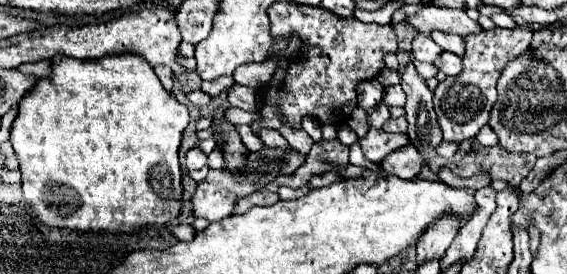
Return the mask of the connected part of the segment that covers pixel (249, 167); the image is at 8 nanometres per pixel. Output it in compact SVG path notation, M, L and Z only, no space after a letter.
M290 153L290 155L282 155L282 159L268 159L268 157L264 157L264 155L250 155L248 157L248 161L246 161L246 167L242 169L242 171L236 171L236 173L230 173L230 171L226 171L226 169L218 169L218 171L214 171L214 169L210 169L210 173L208 173L208 177L204 179L204 181L200 181L198 185L196 185L196 191L194 191L194 197L192 197L192 215L194 217L204 217L204 219L208 219L210 223L212 221L220 221L220 219L224 219L224 217L228 217L230 215L230 211L234 209L234 203L240 199L240 197L248 197L248 195L252 195L254 191L260 191L260 189L264 189L270 181L274 181L274 177L276 175L268 175L266 173L266 163L280 163L282 165L282 175L292 175L302 163L304 163L304 155L300 155L300 153Z

